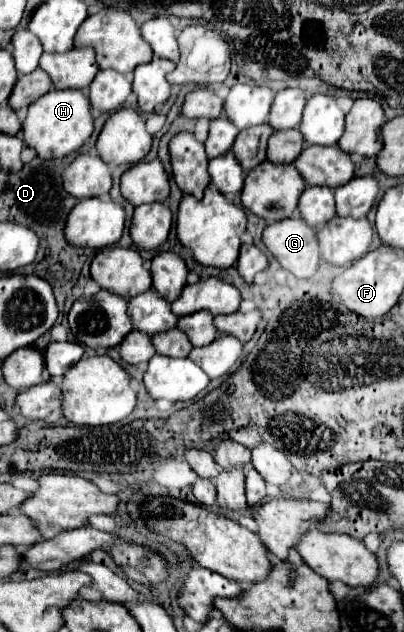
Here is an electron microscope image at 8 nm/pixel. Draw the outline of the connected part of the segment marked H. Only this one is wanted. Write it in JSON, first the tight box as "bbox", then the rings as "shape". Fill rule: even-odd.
{"bbox":[21,90,93,160],"shape":[[[49,90],[29,106],[21,132],[25,144],[33,148],[43,160],[63,158],[71,152],[77,152],[93,132],[89,98],[81,90]]]}

